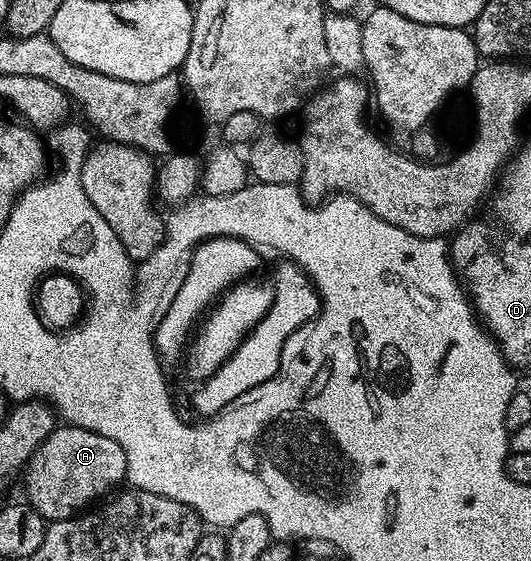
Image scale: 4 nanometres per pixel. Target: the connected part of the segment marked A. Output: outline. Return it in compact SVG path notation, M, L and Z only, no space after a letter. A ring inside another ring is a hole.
M56 426L40 442L38 449L27 460L24 469L25 475L25 503L29 504L31 508L35 508L41 514L42 519L47 522L67 520L69 516L76 516L87 506L101 501L107 493L121 485L118 483L126 480L126 459L124 450L120 450L120 446L116 442L112 442L112 438L104 438L104 434L96 434L92 430L73 426Z

